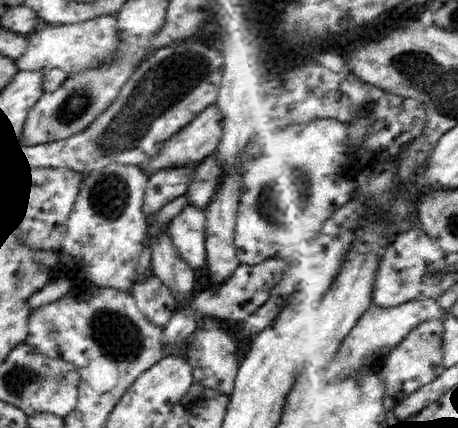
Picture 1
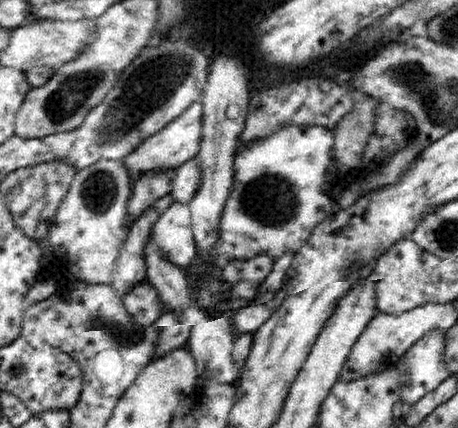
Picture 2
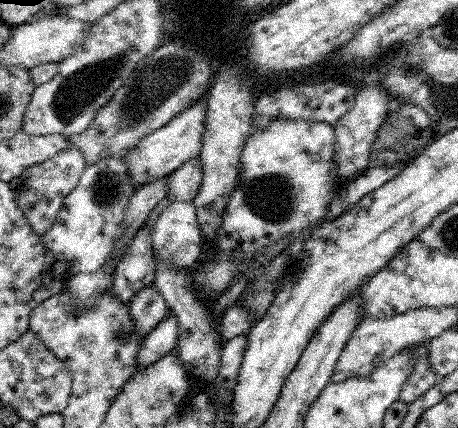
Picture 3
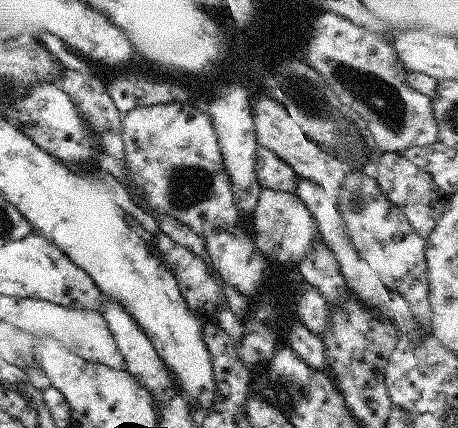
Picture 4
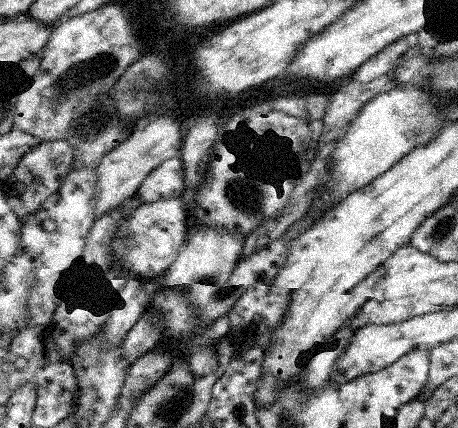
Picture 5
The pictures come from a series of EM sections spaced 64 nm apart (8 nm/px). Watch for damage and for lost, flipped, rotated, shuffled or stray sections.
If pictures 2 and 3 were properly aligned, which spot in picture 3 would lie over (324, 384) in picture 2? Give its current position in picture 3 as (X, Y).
(316, 387)

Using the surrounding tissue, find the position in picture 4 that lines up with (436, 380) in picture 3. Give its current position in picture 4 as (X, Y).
(17, 369)

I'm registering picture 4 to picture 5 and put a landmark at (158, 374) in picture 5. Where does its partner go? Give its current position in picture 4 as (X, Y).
(307, 362)

